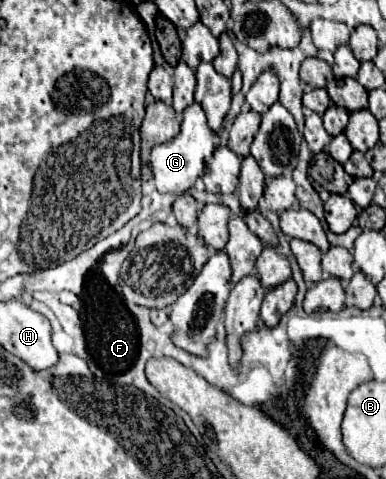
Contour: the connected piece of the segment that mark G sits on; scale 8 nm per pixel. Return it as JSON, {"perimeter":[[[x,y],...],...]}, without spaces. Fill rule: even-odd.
{"perimeter":[[[192,104],[182,112],[182,126],[178,136],[174,136],[170,142],[158,144],[152,148],[152,174],[154,174],[154,184],[160,192],[174,192],[174,194],[184,194],[188,192],[196,178],[204,174],[204,158],[214,152],[214,140],[216,134],[208,128],[206,124],[206,114],[200,108],[200,104]]]}

